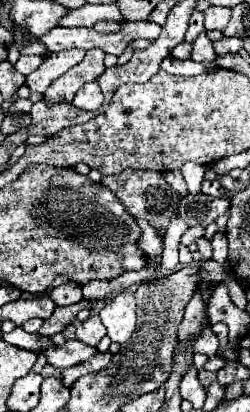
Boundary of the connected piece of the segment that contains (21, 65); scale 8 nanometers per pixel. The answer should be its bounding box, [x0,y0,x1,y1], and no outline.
[16,56,42,76]

